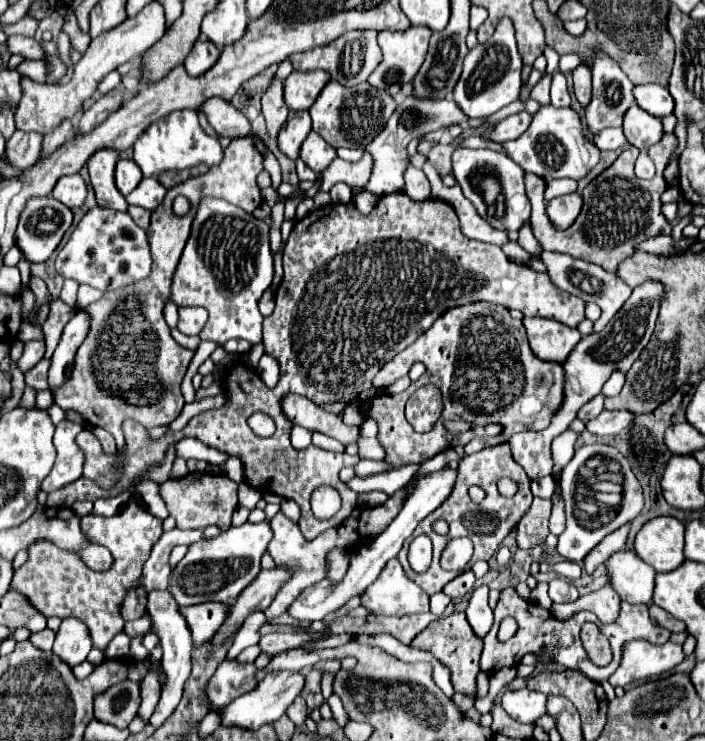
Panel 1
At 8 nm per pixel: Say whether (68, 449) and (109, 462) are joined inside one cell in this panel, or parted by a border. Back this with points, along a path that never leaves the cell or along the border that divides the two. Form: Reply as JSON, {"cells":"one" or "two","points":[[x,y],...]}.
{"cells":"two","points":[[83,476],[85,452],[80,448],[80,445],[77,445],[76,438],[77,435],[86,426]]}

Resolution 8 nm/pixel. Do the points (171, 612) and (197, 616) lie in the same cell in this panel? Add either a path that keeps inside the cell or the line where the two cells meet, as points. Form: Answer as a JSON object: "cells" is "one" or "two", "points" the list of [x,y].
{"cells":"two","points":[[182,607],[181,611],[182,614],[184,614],[185,619],[188,621],[189,629],[192,633],[194,646]]}

